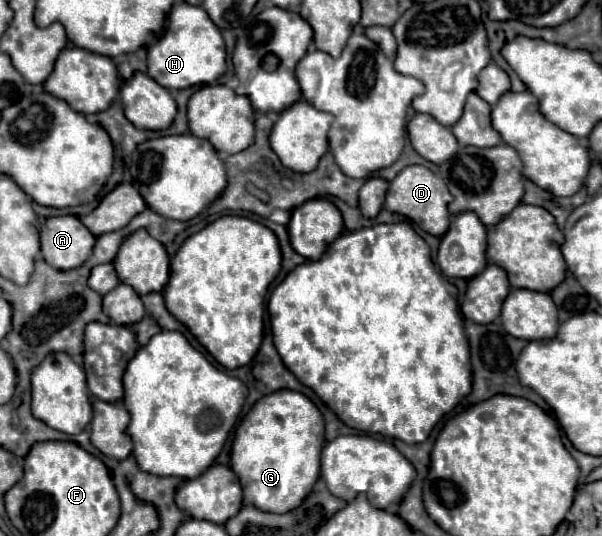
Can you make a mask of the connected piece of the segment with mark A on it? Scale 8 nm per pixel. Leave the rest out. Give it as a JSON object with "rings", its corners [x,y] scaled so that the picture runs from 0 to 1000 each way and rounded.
{"rings":[[[128,403],[78,407],[68,425],[68,474],[95,504],[135,496],[154,470],[158,440]]]}

